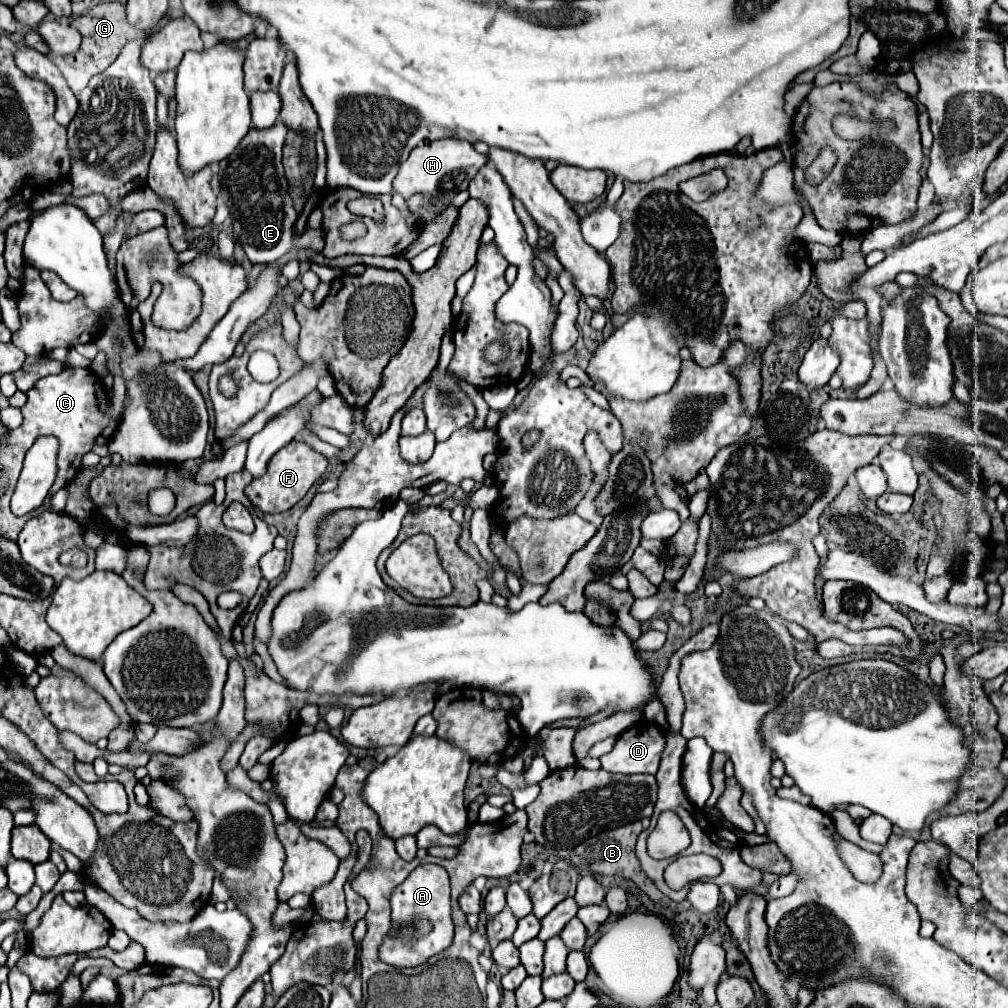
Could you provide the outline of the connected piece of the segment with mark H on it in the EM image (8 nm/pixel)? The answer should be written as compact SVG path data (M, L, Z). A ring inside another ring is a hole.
M444 137L426 145L418 145L410 151L410 157L406 159L406 163L400 165L400 171L394 179L394 191L400 193L404 199L414 193L422 193L436 201L436 205L442 205L458 191L468 189L468 183L478 173L478 167L484 167L486 163L488 157L478 153L468 141Z

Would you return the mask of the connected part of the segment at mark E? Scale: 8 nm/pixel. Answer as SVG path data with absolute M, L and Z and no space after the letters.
M276 121L270 129L250 129L246 137L238 143L230 157L220 161L220 179L224 191L230 199L230 213L232 213L232 235L240 241L242 249L246 251L252 265L264 265L278 261L284 253L294 247L308 247L312 251L324 249L322 231L306 229L304 235L296 237L292 233L296 211L292 207L292 197L288 183L284 179L282 159L282 145L288 135L286 125Z

